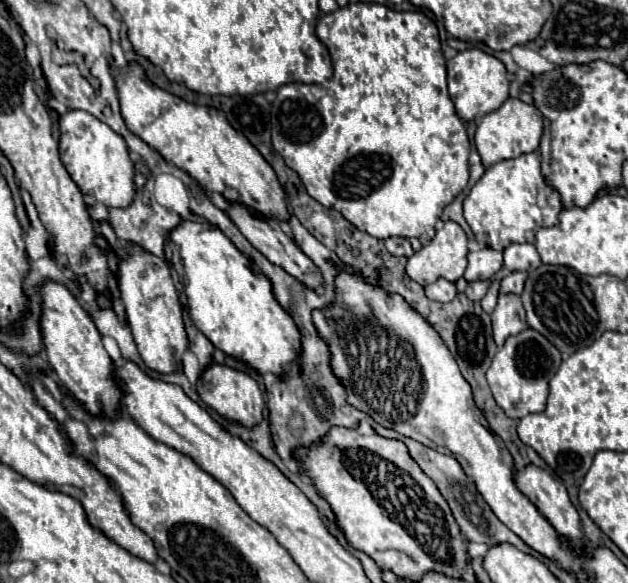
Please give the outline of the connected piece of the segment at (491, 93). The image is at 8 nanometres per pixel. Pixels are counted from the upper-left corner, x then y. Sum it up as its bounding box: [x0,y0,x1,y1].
[447,48,509,122]

